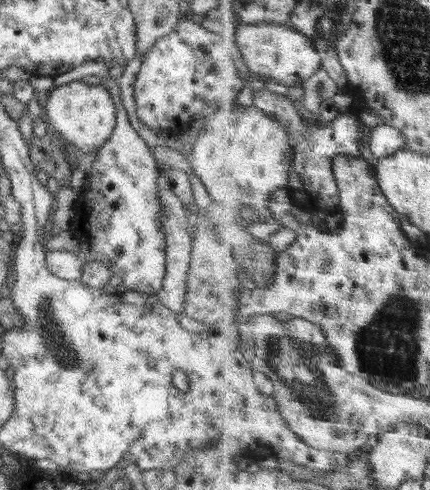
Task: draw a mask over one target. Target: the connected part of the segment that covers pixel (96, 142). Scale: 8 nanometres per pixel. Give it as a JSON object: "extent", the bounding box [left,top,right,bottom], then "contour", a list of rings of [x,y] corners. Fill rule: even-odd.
{"extent":[45,80,116,155],"contour":[[[77,80],[55,86],[48,92],[45,113],[50,129],[73,143],[80,155],[97,151],[109,139],[116,124],[116,105],[110,91]]]}

